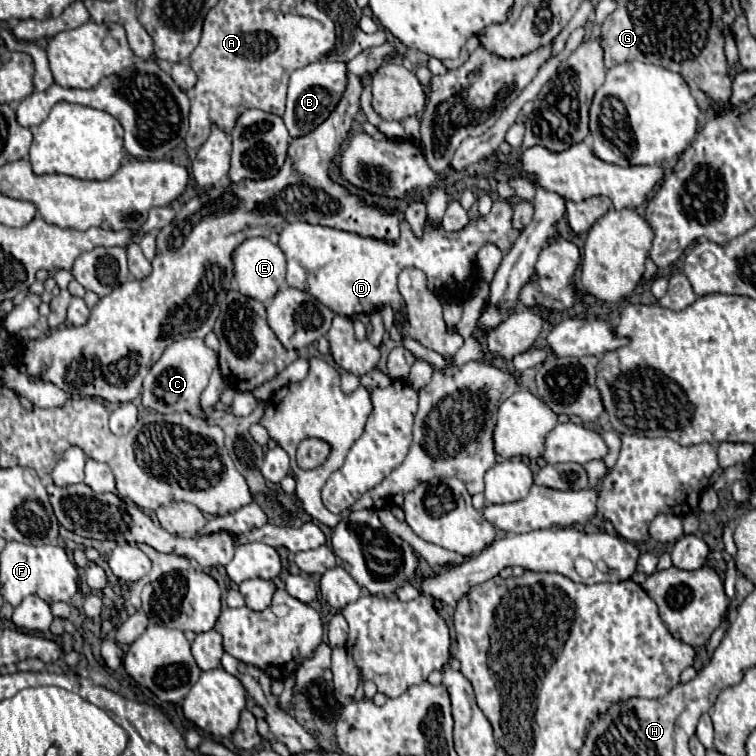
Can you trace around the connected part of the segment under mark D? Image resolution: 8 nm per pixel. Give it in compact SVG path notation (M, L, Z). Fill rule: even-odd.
M495 200L487 216L471 220L467 228L459 232L445 232L443 226L433 228L429 222L425 222L423 236L417 238L409 222L403 220L399 242L383 242L327 226L293 222L281 230L279 248L287 258L287 284L315 296L335 314L351 318L357 314L377 312L383 306L391 306L395 316L399 316L405 312L405 300L397 290L397 274L403 268L421 268L427 276L429 290L435 294L447 294L447 290L453 290L455 302L463 302L471 292L471 284L475 284L479 276L479 248L485 244L495 244L501 252L507 252L521 234L511 226L511 218L513 202Z

